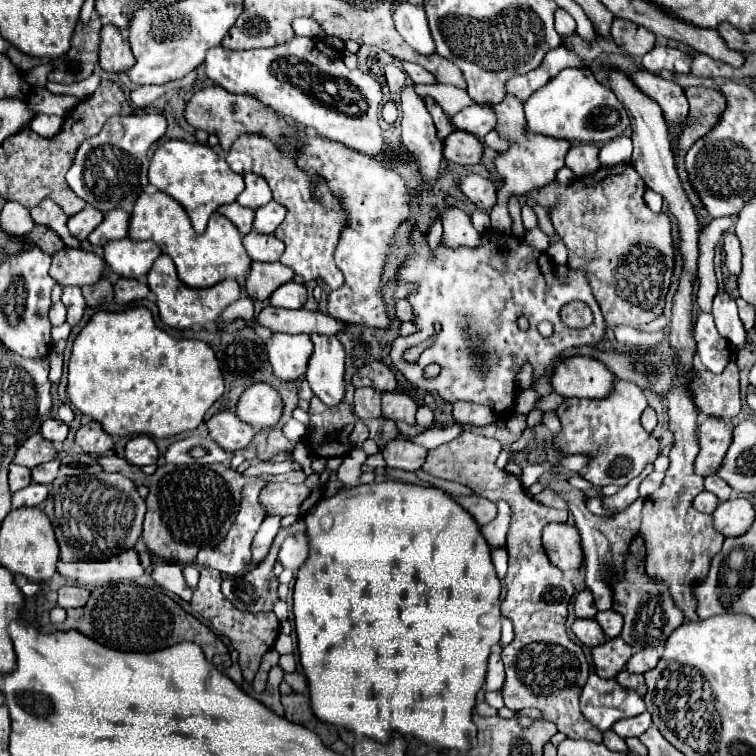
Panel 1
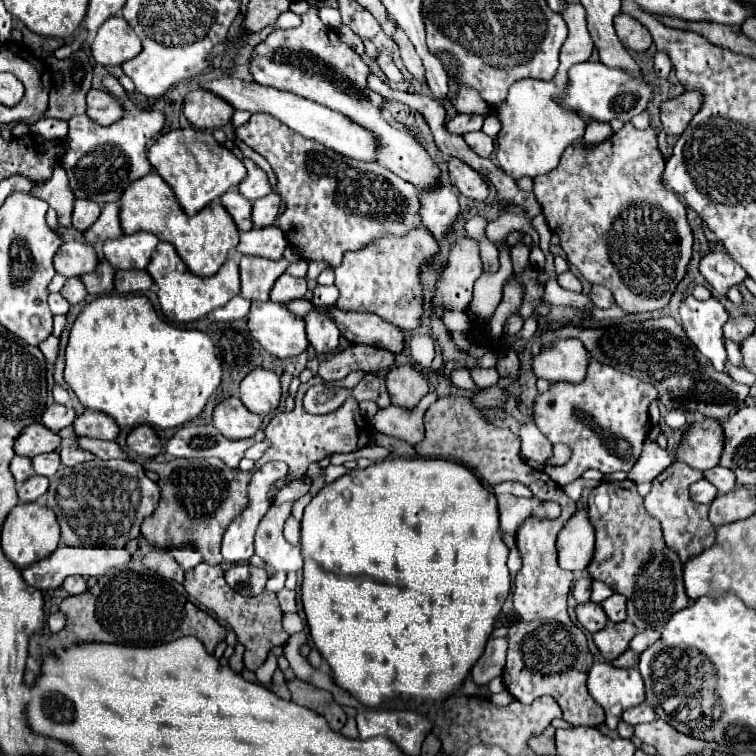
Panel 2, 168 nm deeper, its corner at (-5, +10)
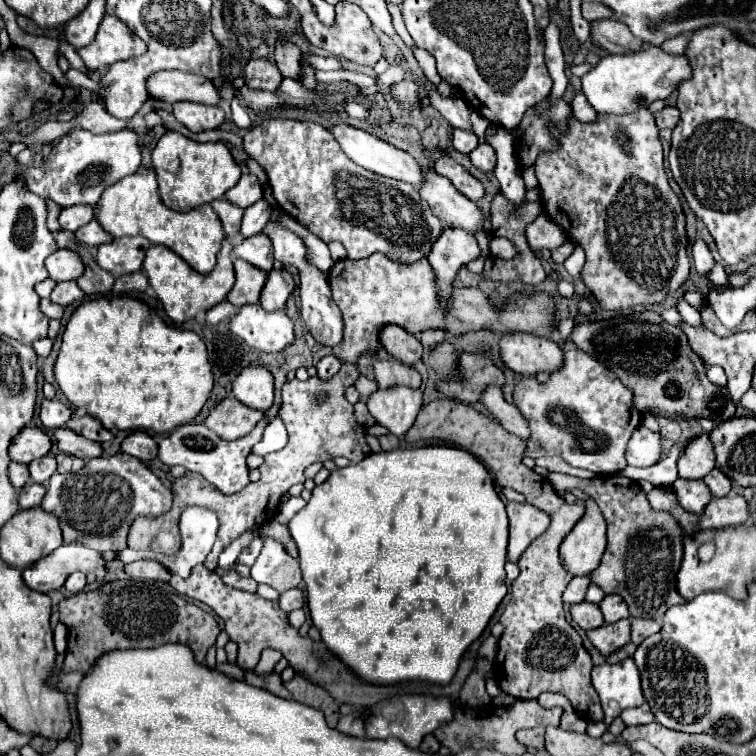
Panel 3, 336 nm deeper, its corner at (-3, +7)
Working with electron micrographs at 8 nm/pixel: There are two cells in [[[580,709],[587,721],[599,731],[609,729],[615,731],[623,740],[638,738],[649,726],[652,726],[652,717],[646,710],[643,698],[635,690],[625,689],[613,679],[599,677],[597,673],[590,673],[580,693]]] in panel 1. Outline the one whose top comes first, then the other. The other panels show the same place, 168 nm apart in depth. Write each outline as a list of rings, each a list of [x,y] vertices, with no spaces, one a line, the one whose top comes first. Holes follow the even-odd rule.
[[[595,672],[588,675],[582,688],[580,709],[587,721],[605,732],[620,719],[641,715],[646,705],[637,691],[625,689],[614,678],[601,678]]]
[[[646,710],[636,717],[620,719],[613,724],[612,731],[615,731],[623,740],[627,740],[627,738],[638,738],[648,730],[649,726],[652,726],[652,717]]]

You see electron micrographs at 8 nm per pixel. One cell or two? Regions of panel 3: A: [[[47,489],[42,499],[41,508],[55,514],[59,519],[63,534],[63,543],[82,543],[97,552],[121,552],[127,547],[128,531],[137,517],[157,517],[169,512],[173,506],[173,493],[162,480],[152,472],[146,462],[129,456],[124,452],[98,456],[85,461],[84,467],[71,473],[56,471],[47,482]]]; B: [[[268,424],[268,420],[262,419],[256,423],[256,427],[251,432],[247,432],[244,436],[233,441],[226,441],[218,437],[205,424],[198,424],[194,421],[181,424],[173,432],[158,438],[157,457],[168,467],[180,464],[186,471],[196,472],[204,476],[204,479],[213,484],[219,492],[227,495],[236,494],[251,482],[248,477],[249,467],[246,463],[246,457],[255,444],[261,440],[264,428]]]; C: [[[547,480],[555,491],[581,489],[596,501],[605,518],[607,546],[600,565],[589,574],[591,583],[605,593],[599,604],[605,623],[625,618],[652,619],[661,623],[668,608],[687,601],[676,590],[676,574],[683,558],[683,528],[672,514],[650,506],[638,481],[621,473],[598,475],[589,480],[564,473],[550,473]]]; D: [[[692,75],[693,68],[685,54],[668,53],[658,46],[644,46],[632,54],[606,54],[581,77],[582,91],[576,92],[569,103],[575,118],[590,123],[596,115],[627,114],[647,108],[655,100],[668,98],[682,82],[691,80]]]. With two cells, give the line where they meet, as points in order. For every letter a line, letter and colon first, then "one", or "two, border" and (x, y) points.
A: one
B: one
C: two, border (605, 594), (609, 590), (617, 593), (627, 605), (631, 617)
D: two, border (582, 90), (585, 98), (597, 114)

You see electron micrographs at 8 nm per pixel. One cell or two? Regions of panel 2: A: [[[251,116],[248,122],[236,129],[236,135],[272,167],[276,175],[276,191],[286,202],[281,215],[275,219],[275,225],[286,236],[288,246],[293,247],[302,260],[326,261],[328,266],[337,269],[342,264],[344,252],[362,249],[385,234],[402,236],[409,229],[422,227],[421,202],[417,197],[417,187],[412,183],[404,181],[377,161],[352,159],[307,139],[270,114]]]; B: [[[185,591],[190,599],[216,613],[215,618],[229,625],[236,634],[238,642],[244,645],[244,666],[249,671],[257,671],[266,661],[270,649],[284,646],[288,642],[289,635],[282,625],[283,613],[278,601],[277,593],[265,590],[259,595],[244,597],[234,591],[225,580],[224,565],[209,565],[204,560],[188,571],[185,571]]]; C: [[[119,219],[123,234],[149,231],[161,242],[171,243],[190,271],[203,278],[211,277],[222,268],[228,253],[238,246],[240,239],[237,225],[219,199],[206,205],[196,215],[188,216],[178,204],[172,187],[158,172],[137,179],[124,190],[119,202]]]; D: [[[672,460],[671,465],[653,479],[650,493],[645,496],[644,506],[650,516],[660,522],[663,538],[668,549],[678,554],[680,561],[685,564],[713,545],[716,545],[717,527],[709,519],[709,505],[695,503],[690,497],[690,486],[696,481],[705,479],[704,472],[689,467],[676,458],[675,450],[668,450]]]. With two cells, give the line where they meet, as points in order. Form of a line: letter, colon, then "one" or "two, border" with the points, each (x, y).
A: one
B: one
C: one
D: one

